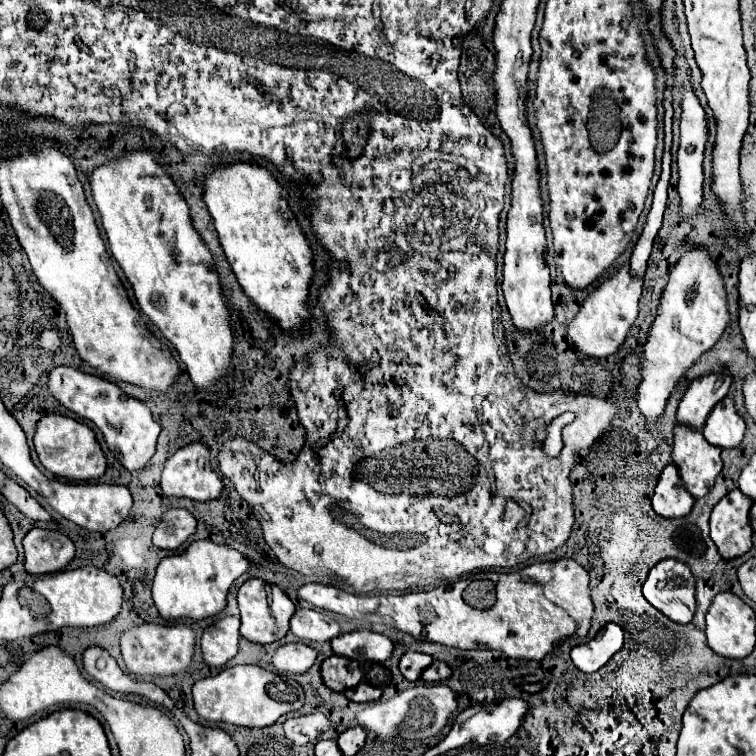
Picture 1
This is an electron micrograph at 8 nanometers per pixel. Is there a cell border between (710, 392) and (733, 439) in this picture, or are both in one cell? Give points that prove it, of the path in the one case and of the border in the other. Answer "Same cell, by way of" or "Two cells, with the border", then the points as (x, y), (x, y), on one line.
Two cells, with the border (702, 431), (702, 428), (704, 428), (704, 424), (706, 423), (708, 416), (711, 415), (712, 410), (716, 407), (716, 404), (719, 404), (728, 394)

